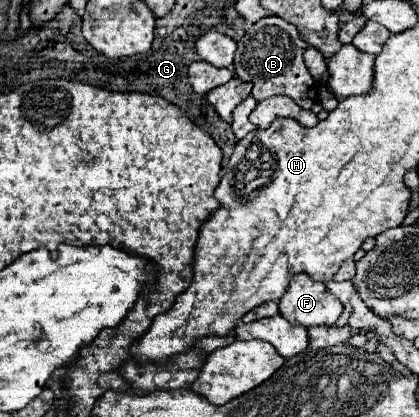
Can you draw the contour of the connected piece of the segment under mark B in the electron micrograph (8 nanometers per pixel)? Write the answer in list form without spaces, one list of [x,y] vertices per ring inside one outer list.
[[[266,16],[258,20],[240,40],[238,40],[238,50],[234,58],[236,66],[236,76],[244,82],[252,82],[252,96],[260,102],[270,96],[290,96],[298,106],[310,110],[312,104],[318,98],[318,88],[304,64],[304,50],[306,42],[302,40],[300,32],[296,26],[290,22],[276,18],[276,16]]]

